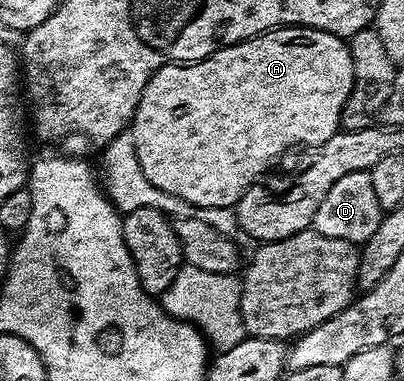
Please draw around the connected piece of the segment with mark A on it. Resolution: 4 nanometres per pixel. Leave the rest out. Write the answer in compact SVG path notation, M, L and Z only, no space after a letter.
M282 27L270 29L268 33L260 33L258 37L249 37L234 45L225 45L215 50L210 57L192 63L174 63L164 65L156 75L147 83L143 95L139 99L139 107L133 116L131 130L134 133L135 155L138 156L139 166L147 179L168 195L178 196L191 205L199 208L207 207L233 207L237 200L243 196L250 185L258 180L257 177L284 149L292 145L313 145L320 147L331 139L331 135L339 132L341 112L349 98L353 86L353 64L349 54L349 46L342 38L322 29L306 29L304 27Z

